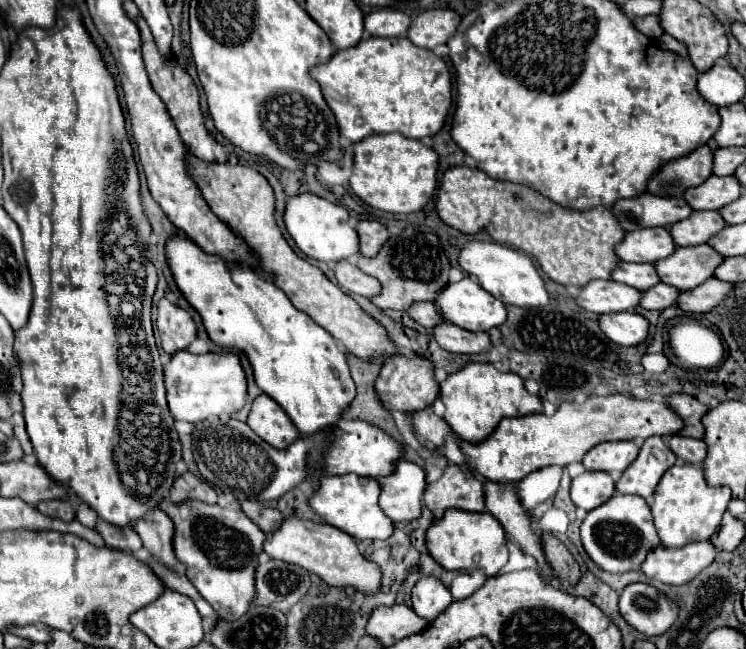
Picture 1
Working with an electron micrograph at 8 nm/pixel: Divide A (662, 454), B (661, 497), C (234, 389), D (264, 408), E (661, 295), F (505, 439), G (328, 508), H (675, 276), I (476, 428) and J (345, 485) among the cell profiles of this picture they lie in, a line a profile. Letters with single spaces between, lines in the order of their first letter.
A
B
C
D
E
F
G J
H
I

